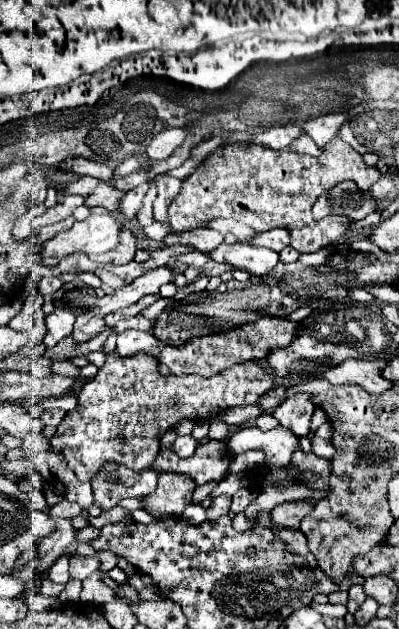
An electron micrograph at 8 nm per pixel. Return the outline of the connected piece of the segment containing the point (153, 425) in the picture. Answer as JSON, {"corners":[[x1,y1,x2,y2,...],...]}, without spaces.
{"corners":[[113,351,107,355,107,361,99,369,99,373,93,379,85,381,81,393,77,395,77,407,67,411,67,415,63,417,61,425,57,427,57,433,51,437,51,447,67,459,67,463,71,465,71,469,81,481,91,481,99,473,99,469,109,461,125,465,133,471,145,471,153,465,159,453,161,435,177,427,183,419,203,421,231,407,255,405,261,399,261,395,273,389,273,385,275,385,273,373,261,367,257,361,237,363,213,377,161,375,159,361,153,355,141,353,141,355,131,355,129,359,117,359,117,353]]}

